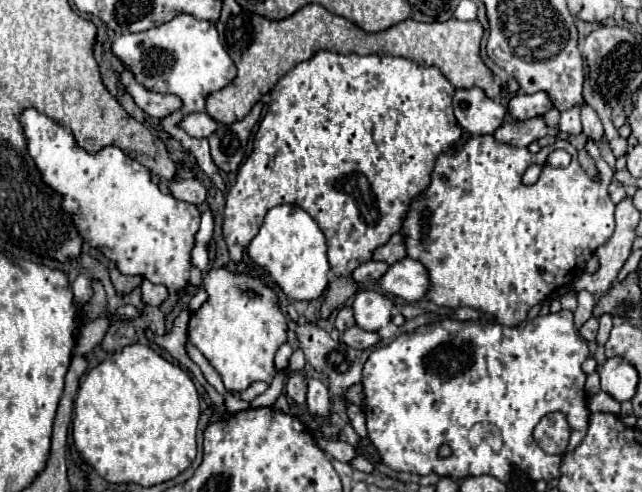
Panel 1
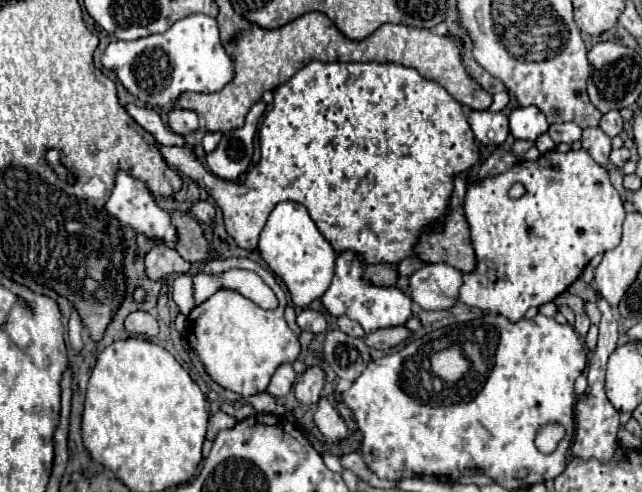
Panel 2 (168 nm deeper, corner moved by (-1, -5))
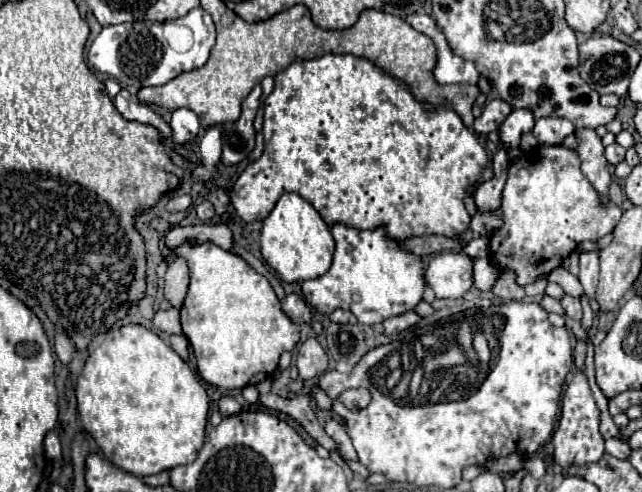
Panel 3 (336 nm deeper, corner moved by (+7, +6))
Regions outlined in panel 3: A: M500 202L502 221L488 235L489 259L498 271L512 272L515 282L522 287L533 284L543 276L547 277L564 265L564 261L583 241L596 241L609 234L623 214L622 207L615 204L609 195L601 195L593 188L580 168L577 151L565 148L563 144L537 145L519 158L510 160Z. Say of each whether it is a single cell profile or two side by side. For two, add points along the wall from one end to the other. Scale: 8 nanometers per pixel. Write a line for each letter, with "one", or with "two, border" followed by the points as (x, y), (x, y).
A: one

